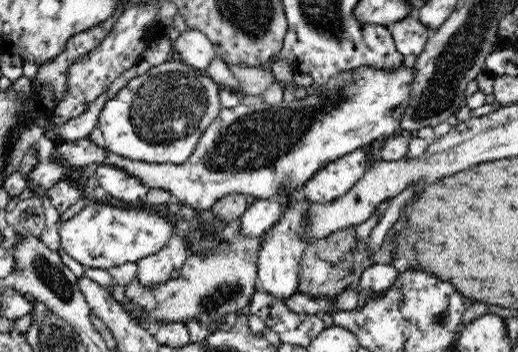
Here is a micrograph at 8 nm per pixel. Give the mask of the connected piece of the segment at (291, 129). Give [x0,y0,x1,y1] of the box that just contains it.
[52,59,415,210]

